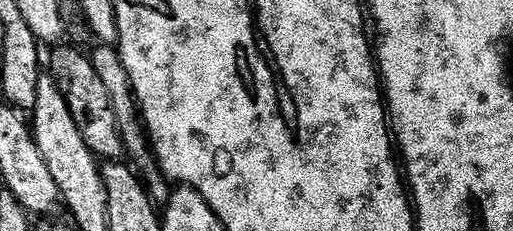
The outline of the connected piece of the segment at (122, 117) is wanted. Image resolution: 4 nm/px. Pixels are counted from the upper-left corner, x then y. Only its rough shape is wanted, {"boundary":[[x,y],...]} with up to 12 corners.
{"boundary":[[112,44],[90,61],[107,87],[128,164],[154,203],[169,200],[139,116],[133,84]]}

